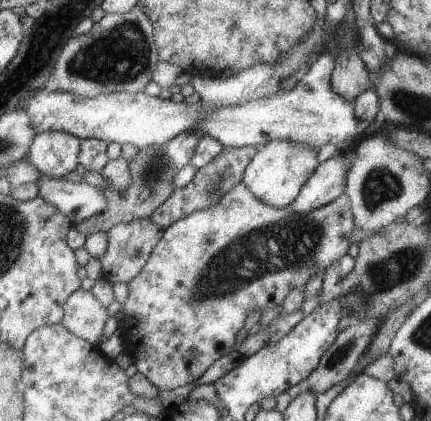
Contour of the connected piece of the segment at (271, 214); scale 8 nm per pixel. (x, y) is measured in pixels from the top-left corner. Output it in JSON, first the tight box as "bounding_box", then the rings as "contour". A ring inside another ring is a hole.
{"bounding_box":[117,181,355,391],"contour":[[[243,181],[238,182],[233,188],[230,188],[224,193],[217,204],[175,221],[168,229],[163,230],[160,241],[154,246],[142,271],[132,281],[129,281],[130,295],[117,315],[117,319],[120,319],[121,323],[124,323],[124,329],[130,329],[132,331],[132,335],[128,339],[124,338],[124,340],[126,341],[126,348],[134,351],[132,356],[136,357],[137,371],[144,375],[160,391],[172,391],[177,387],[194,383],[194,381],[204,375],[204,372],[214,361],[218,361],[220,357],[232,351],[234,343],[236,343],[236,335],[244,327],[244,321],[246,321],[246,317],[252,311],[268,311],[268,309],[278,307],[293,289],[304,288],[306,283],[316,273],[324,272],[327,267],[332,266],[339,259],[342,259],[344,255],[348,255],[349,245],[351,244],[349,237],[355,229],[355,219],[353,218],[351,203],[346,194],[340,195],[340,197],[327,203],[324,207],[301,214],[300,212],[292,211],[291,205],[274,208],[273,205],[261,202],[245,186]]]}

